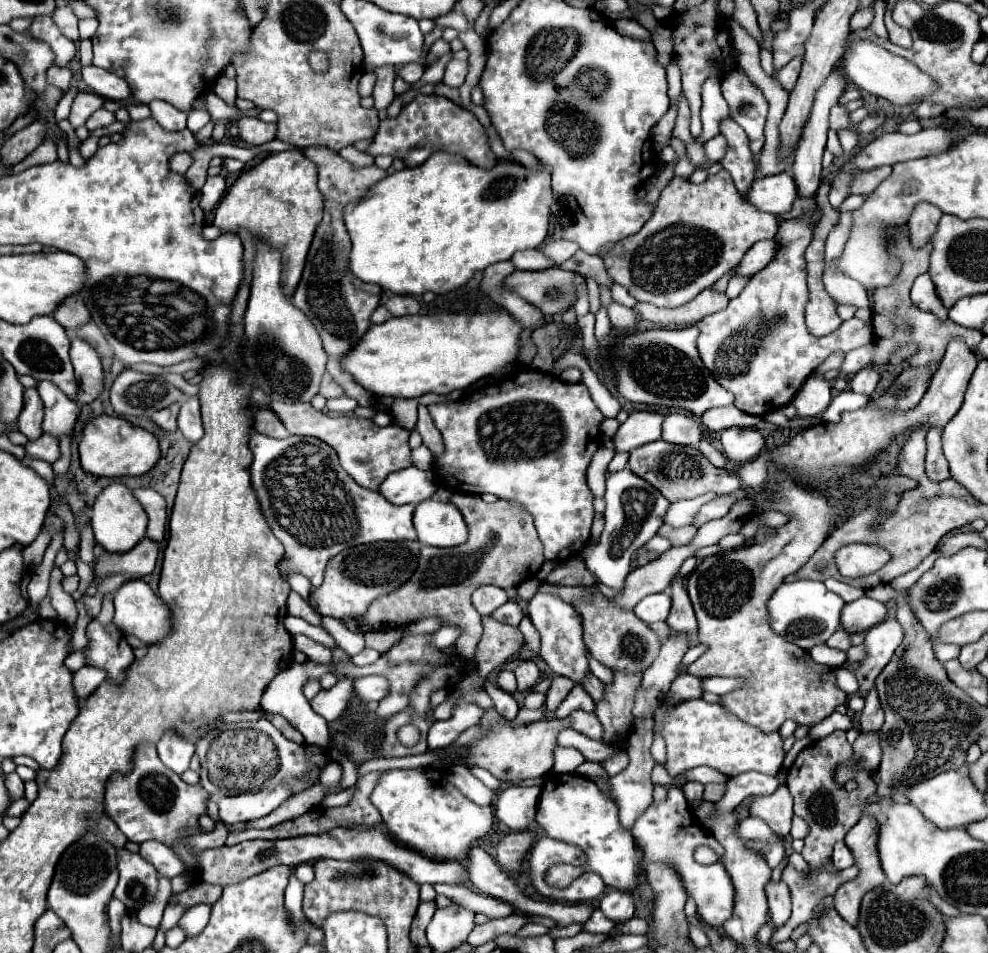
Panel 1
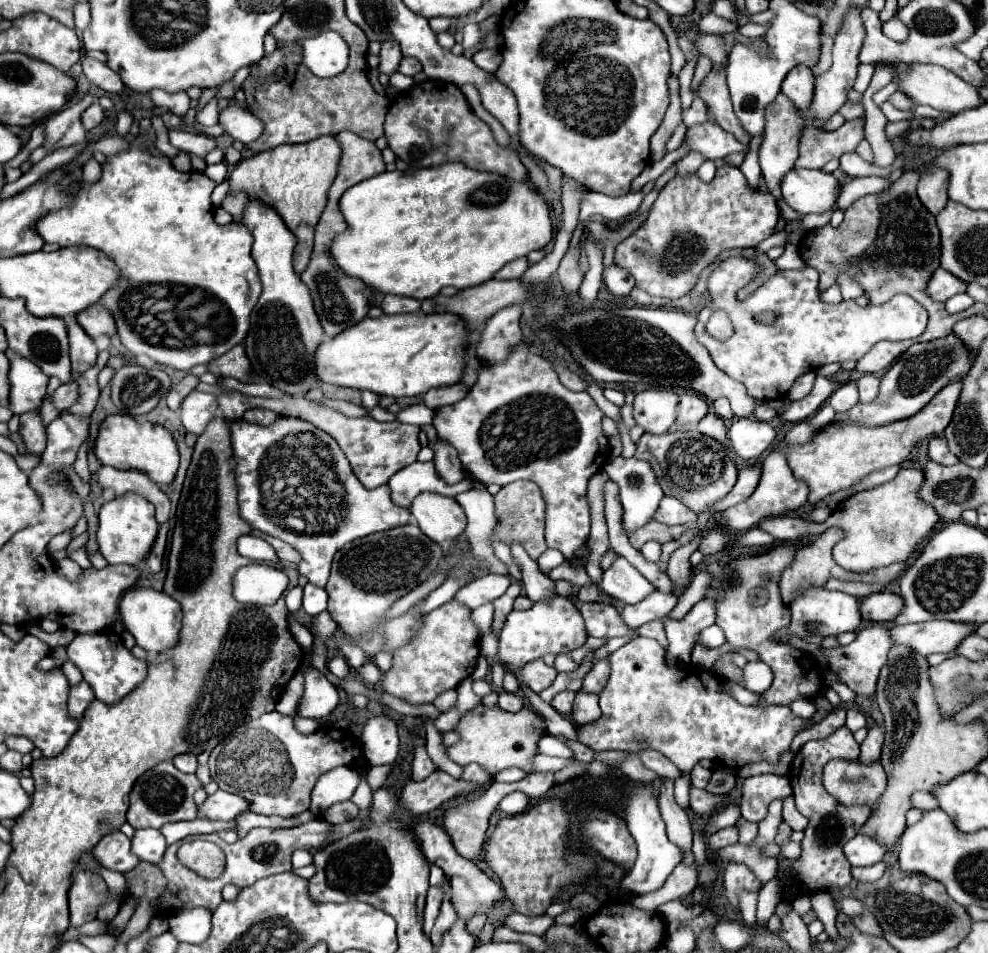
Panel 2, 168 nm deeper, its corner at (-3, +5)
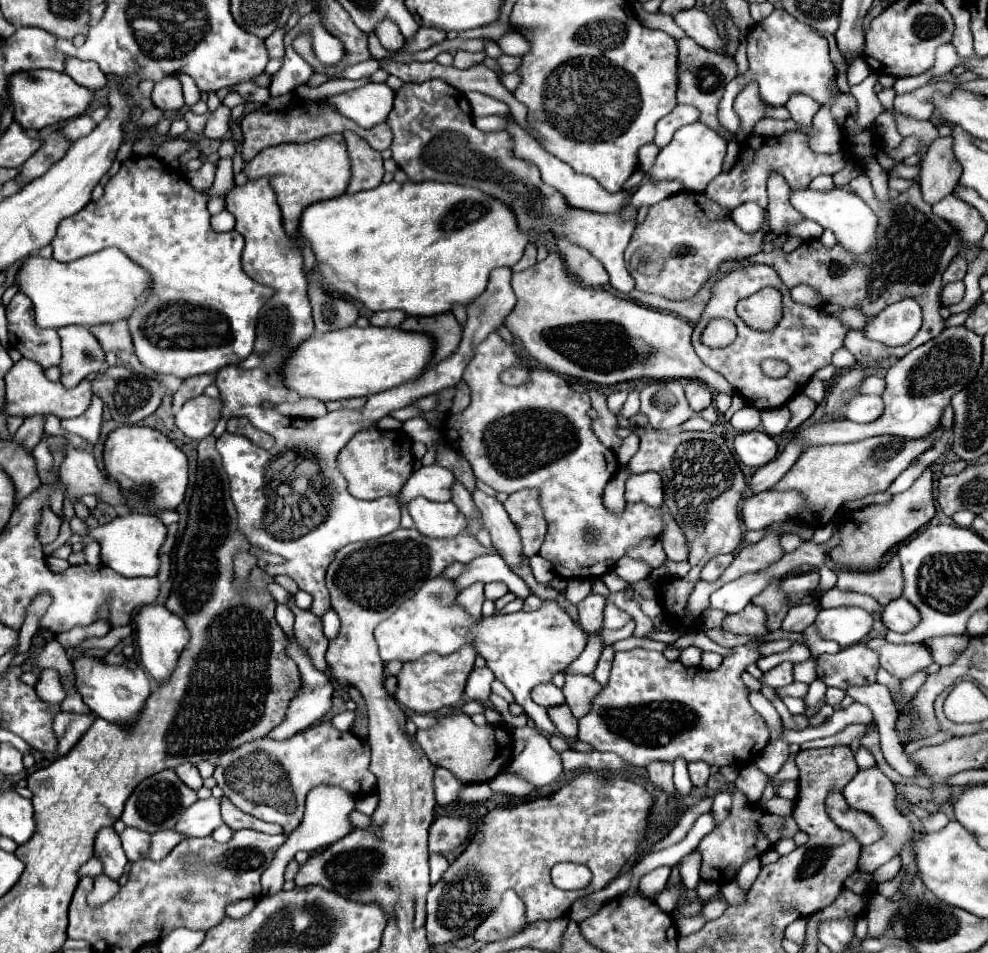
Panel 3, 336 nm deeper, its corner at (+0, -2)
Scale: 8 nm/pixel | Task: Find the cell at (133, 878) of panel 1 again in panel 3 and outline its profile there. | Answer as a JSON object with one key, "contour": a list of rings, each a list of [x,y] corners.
{"contour":[[[112,827],[102,829],[96,835],[94,855],[96,855],[96,859],[100,859],[100,863],[104,867],[104,875],[108,875],[110,879],[118,879],[124,873],[124,867],[126,867],[128,859],[122,851],[120,837],[116,835],[116,831]]]}

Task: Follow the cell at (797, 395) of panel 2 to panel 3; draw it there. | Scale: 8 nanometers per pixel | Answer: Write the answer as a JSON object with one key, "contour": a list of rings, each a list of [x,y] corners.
{"contour":[[[802,391],[798,393],[798,395],[794,395],[788,403],[786,403],[786,407],[792,411],[792,419],[790,419],[790,423],[788,423],[788,431],[794,431],[794,429],[798,429],[812,413],[814,413],[814,409],[816,409],[816,403],[812,401],[812,399],[808,399]]]}

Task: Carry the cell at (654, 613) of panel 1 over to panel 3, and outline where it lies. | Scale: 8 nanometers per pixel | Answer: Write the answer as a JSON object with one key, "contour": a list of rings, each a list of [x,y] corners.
{"contour":[[[606,603],[606,609],[604,609],[604,629],[622,629],[630,621],[632,621],[632,617],[628,613],[618,611],[618,607],[614,607],[612,603]]]}

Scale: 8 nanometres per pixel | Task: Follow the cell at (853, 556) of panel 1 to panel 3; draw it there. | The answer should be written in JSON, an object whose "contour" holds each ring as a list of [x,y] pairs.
{"contour":[[[926,469],[914,485],[894,495],[884,505],[870,505],[858,511],[852,511],[848,521],[844,519],[840,523],[840,543],[828,551],[828,557],[838,567],[850,567],[854,571],[872,571],[880,567],[880,559],[898,543],[908,539],[912,533],[916,533],[920,527],[924,527],[934,517],[934,495],[932,495],[932,471]]]}

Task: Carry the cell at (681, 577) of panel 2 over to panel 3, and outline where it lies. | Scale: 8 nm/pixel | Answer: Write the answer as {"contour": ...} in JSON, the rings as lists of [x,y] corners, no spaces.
{"contour":[[[666,513],[666,527],[660,535],[664,553],[670,561],[686,561],[688,559],[688,543],[686,537],[682,535],[682,529],[676,525],[676,521]]]}

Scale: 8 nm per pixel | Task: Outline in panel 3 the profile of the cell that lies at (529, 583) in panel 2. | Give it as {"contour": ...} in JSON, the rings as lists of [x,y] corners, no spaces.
{"contour":[[[478,489],[472,493],[472,499],[476,507],[482,511],[482,523],[488,529],[500,557],[510,567],[522,567],[526,561],[522,553],[522,541],[514,523],[508,519],[504,505],[496,497],[490,497]]]}

